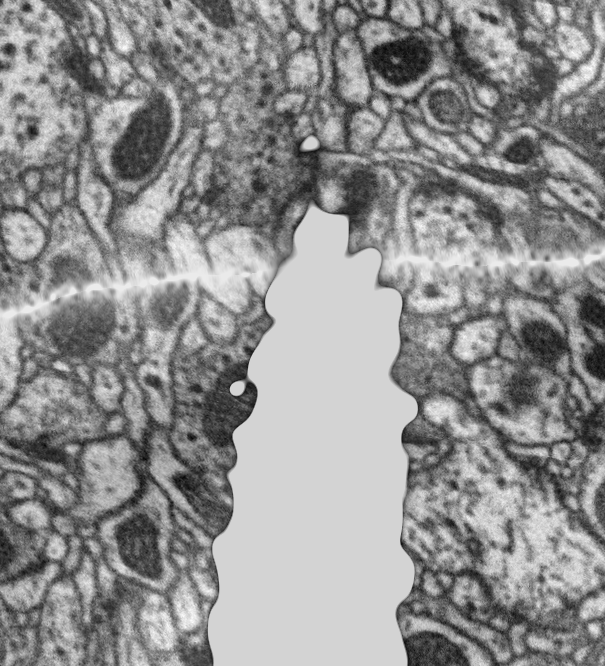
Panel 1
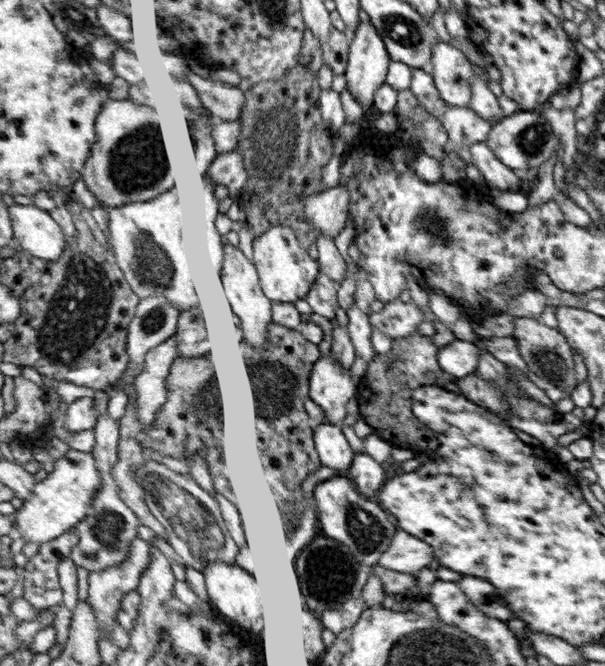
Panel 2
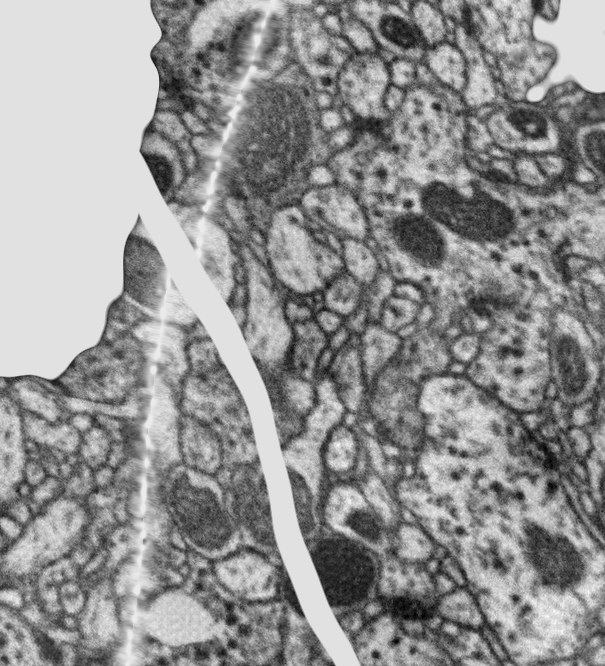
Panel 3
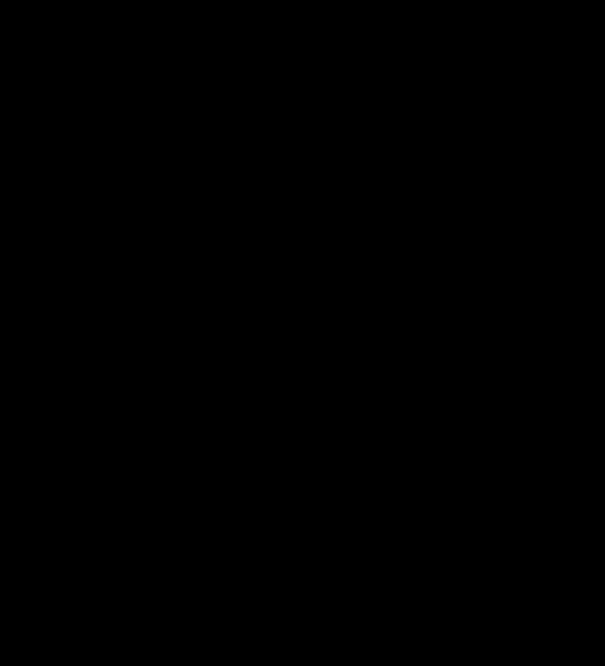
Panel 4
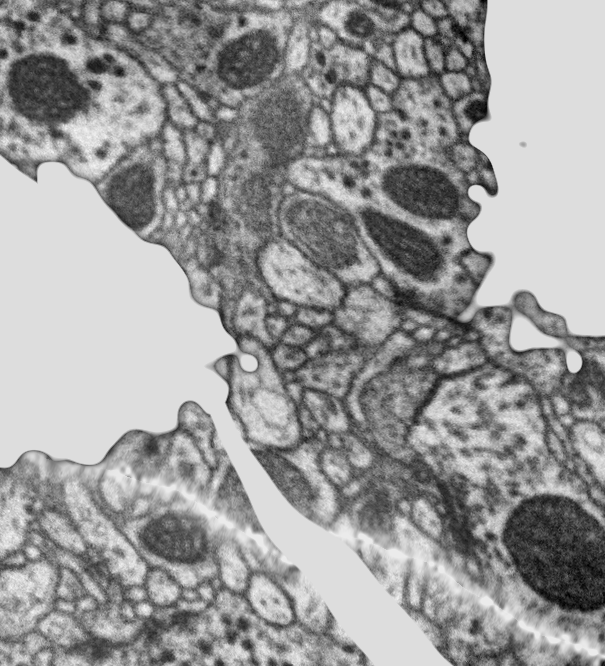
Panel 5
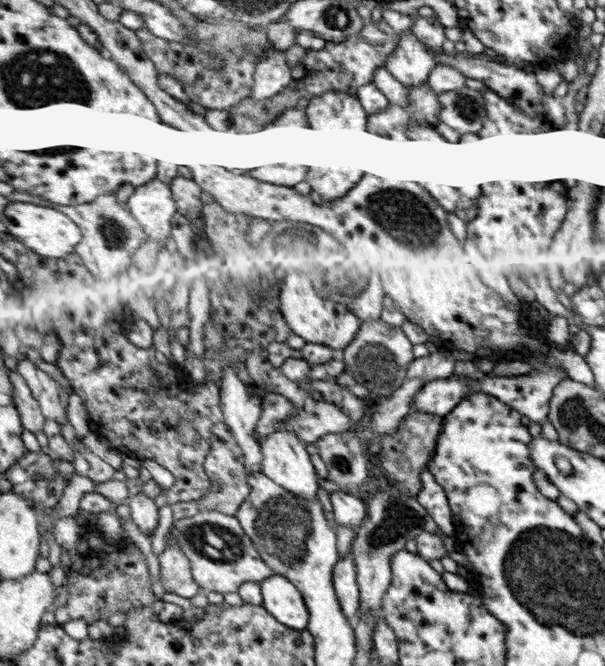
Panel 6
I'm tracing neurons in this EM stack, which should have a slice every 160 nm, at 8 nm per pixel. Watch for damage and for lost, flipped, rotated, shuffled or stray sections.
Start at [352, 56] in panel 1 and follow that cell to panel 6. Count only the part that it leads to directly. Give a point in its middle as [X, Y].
[339, 123]

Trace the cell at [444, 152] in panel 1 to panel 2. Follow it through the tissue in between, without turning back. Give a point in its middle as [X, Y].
[499, 177]

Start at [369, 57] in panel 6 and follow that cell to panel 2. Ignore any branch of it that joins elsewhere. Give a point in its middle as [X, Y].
[336, 48]

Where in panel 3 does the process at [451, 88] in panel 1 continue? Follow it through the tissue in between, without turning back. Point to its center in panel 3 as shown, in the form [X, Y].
[447, 61]

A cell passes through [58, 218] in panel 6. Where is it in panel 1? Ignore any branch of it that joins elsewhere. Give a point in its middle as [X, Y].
[26, 241]

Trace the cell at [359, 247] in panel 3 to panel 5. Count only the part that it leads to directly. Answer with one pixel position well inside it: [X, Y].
[366, 316]

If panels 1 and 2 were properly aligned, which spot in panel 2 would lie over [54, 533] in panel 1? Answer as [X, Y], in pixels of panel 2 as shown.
[26, 533]

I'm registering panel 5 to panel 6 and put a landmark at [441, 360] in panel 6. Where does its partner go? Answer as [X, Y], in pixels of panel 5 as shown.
[446, 334]

